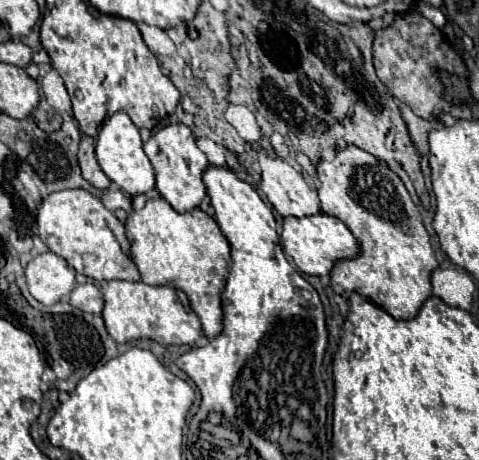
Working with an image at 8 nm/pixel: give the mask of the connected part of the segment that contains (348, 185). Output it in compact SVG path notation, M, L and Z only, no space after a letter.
M355 145L339 149L333 161L321 161L317 167L317 177L321 181L321 211L341 219L361 245L361 253L357 259L337 261L331 271L331 287L345 299L351 293L359 293L361 297L385 309L393 319L413 319L419 307L431 297L431 273L437 267L437 259L433 255L431 237L423 227L419 209L411 201L401 179L383 161L375 159Z

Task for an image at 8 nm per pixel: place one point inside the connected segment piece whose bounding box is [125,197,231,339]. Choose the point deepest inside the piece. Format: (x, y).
(187, 251)

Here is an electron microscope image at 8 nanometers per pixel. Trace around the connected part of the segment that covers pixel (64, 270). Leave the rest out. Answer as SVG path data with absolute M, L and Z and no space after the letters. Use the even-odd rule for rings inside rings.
M51 251L29 261L25 267L25 277L31 295L43 305L65 299L75 287L75 269L69 267L63 257Z

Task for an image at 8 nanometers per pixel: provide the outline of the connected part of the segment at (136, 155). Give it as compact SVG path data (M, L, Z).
M117 111L115 115L111 115L103 123L103 127L99 131L99 137L97 137L95 153L97 153L97 161L103 169L103 173L111 181L115 181L125 193L129 193L131 197L155 189L155 171L153 171L147 155L143 153L143 143L141 143L139 129L133 125L133 121L129 119L127 113Z

